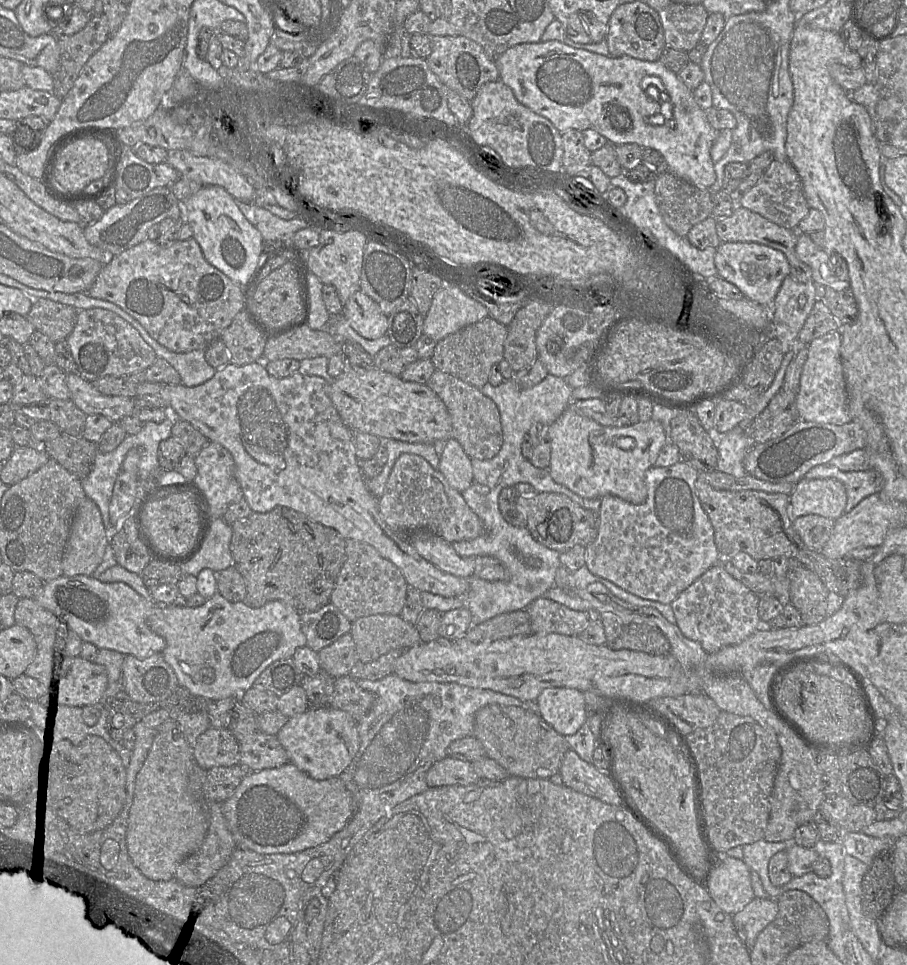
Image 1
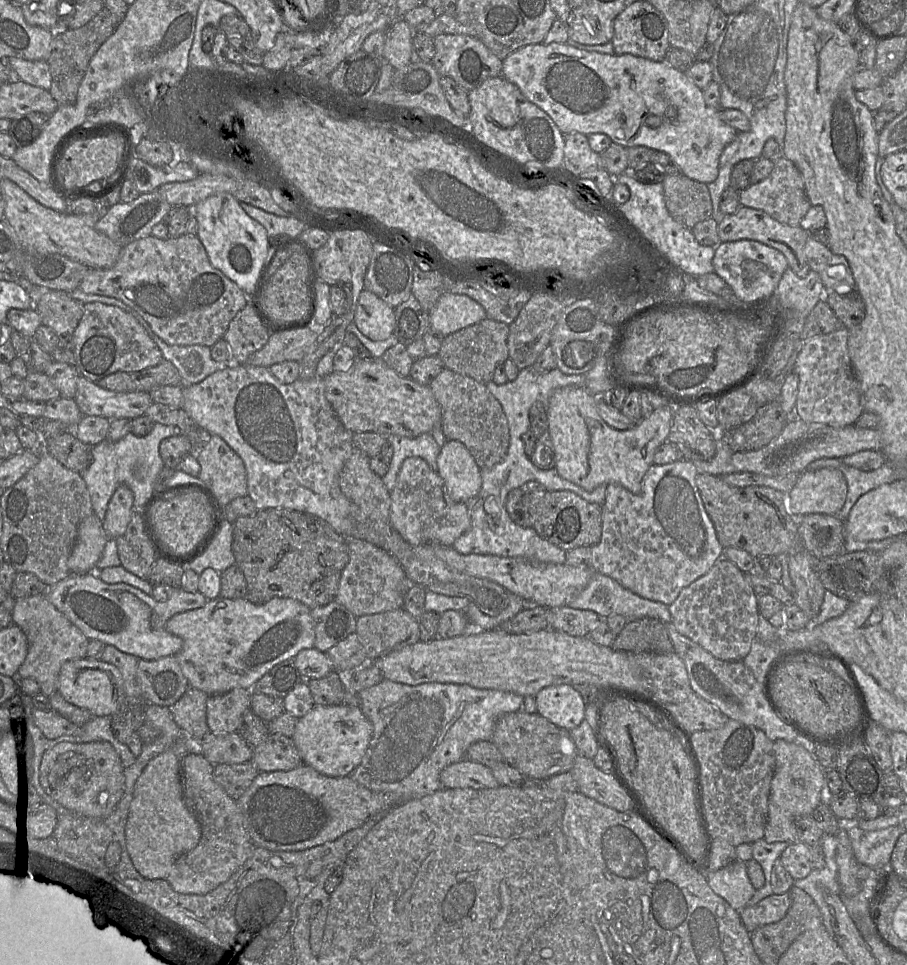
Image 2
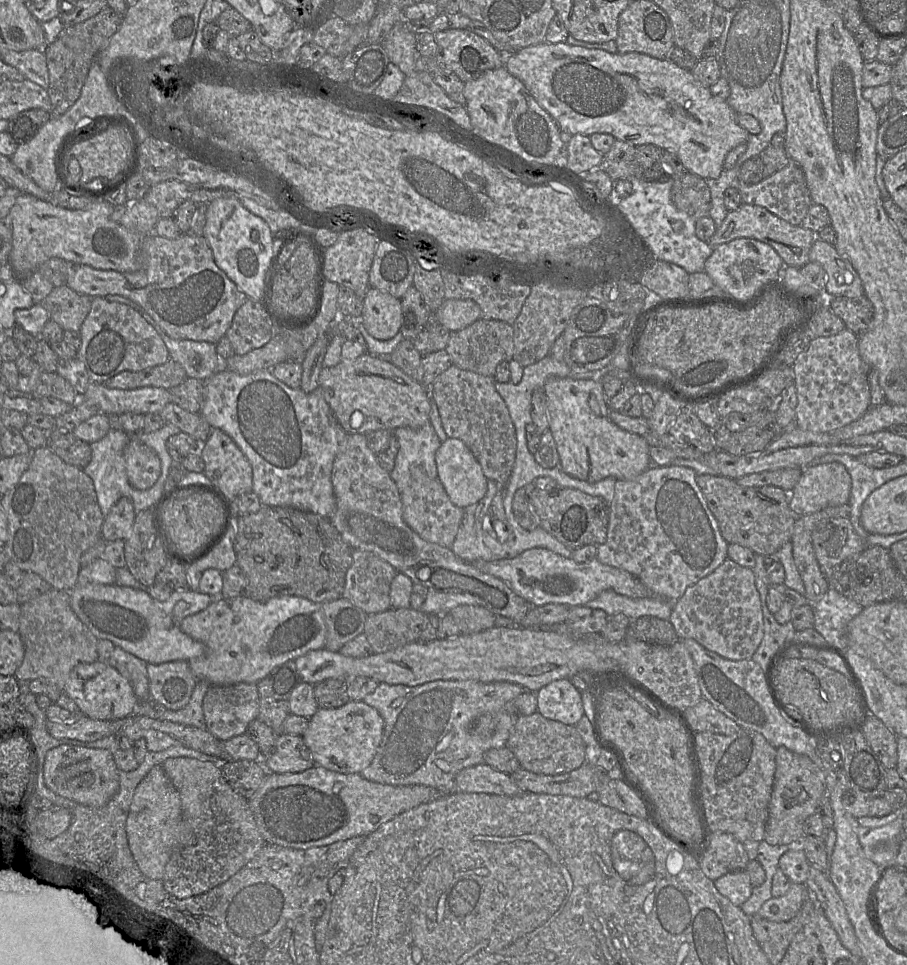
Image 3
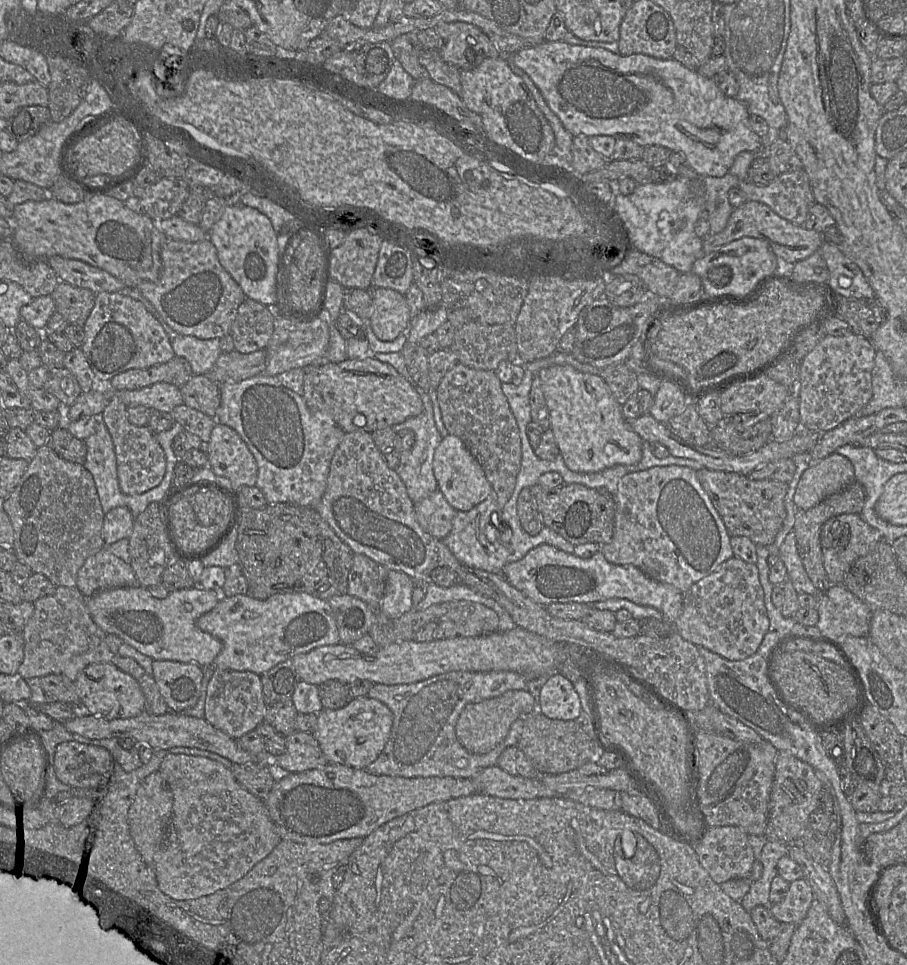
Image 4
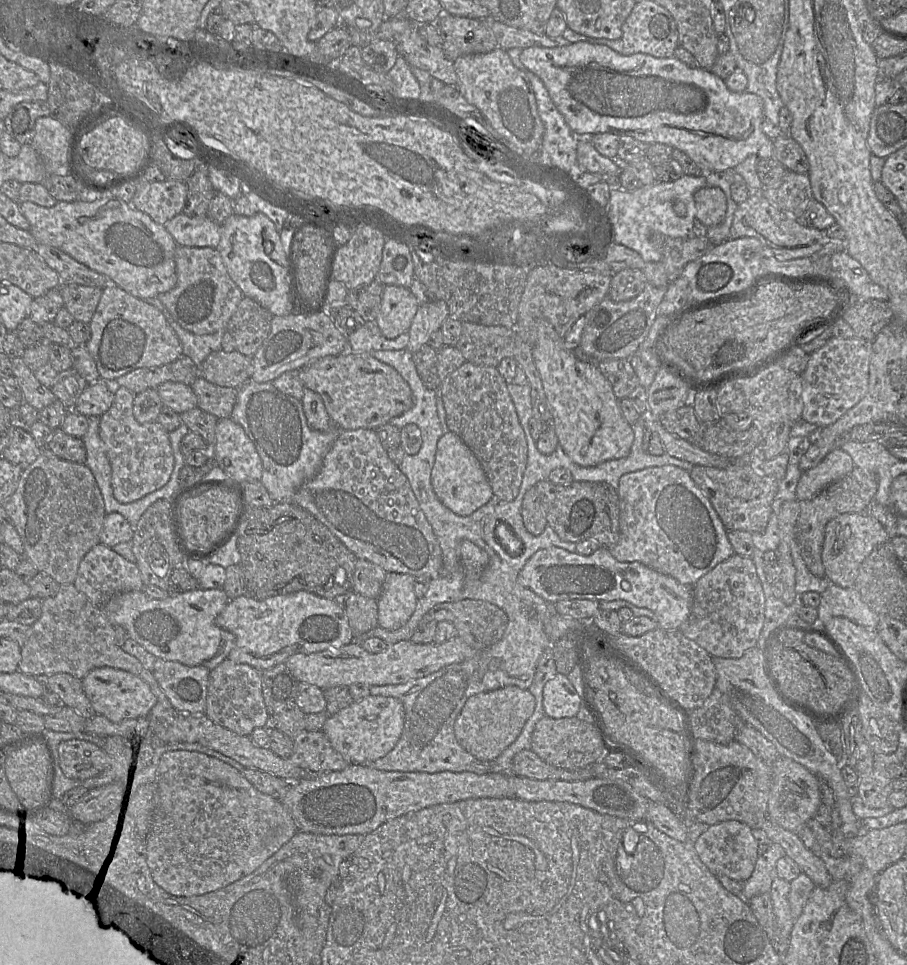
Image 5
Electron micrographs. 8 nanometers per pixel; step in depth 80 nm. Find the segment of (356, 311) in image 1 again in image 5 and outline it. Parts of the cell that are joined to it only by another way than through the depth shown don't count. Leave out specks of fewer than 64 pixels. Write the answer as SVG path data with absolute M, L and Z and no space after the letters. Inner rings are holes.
M386 285L375 322L383 336L394 339L408 332L418 308L409 288Z

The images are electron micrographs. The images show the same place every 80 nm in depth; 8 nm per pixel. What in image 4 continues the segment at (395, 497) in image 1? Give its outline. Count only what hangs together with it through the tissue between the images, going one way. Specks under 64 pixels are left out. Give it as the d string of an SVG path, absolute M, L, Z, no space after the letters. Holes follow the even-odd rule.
M437 489L414 503L415 515L422 529L438 540L443 540L452 529L456 510Z

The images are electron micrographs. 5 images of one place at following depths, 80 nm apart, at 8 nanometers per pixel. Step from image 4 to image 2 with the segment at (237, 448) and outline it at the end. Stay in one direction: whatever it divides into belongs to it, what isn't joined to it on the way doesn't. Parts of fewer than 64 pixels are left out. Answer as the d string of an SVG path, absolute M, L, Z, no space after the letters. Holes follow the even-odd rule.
M211 435L210 440L201 448L194 449L201 471L199 479L211 493L218 511L235 498L248 495L247 472L241 457L218 435Z

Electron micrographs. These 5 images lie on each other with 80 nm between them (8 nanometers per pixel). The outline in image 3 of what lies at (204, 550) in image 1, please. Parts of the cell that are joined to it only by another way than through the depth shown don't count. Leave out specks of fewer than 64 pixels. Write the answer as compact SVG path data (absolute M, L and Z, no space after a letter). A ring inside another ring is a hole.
M231 521L221 540L209 554L195 565L201 572L207 569L228 570L237 562L235 554L236 521Z

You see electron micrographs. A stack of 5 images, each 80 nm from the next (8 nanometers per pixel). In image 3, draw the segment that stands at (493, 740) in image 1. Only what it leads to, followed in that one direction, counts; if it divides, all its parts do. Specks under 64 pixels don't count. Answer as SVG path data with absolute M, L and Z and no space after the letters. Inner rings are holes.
M538 711L515 717L505 746L516 756L522 769L541 775L568 773L589 761L588 748L575 726L547 719Z

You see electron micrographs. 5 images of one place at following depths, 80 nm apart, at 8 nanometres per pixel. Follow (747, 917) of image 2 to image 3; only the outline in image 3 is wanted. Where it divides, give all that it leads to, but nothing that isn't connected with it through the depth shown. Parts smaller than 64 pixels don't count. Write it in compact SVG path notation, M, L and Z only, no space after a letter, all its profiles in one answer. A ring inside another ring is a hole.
M791 884L785 895L772 897L763 903L757 915L775 922L789 921L797 915L808 897L809 891L805 884Z

